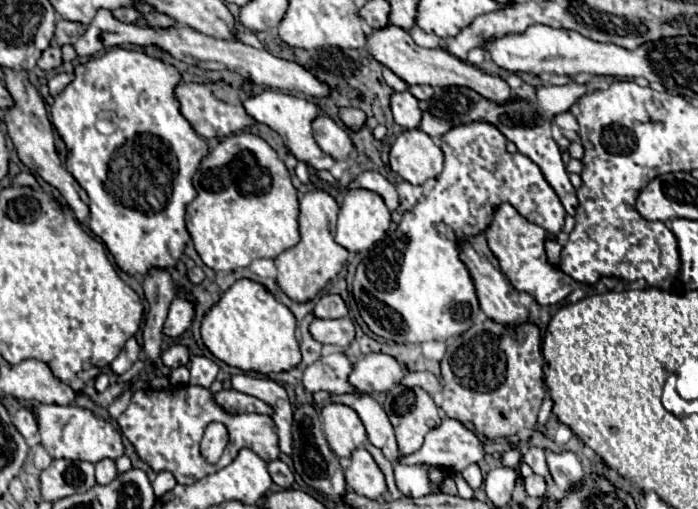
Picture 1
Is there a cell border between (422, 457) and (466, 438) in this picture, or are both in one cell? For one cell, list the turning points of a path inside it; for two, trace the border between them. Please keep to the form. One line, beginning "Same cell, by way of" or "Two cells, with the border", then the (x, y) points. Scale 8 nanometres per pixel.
Same cell, by way of (448, 456), (466, 448), (474, 442)

